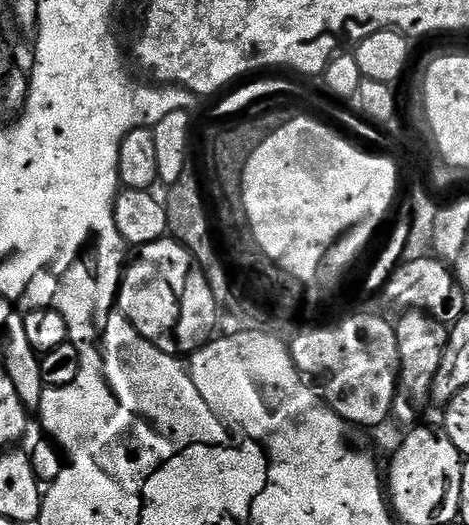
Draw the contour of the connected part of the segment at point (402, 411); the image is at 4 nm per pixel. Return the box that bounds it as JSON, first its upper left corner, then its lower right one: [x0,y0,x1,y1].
[392,310,449,425]

